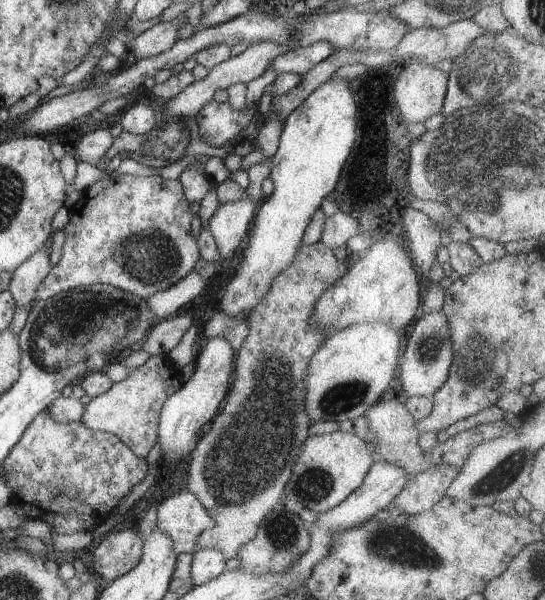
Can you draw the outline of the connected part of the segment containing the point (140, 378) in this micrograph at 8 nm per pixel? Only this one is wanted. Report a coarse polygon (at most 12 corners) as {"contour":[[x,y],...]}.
{"contour":[[150,356],[86,404],[80,421],[138,458],[157,444],[166,400],[182,388]]}

